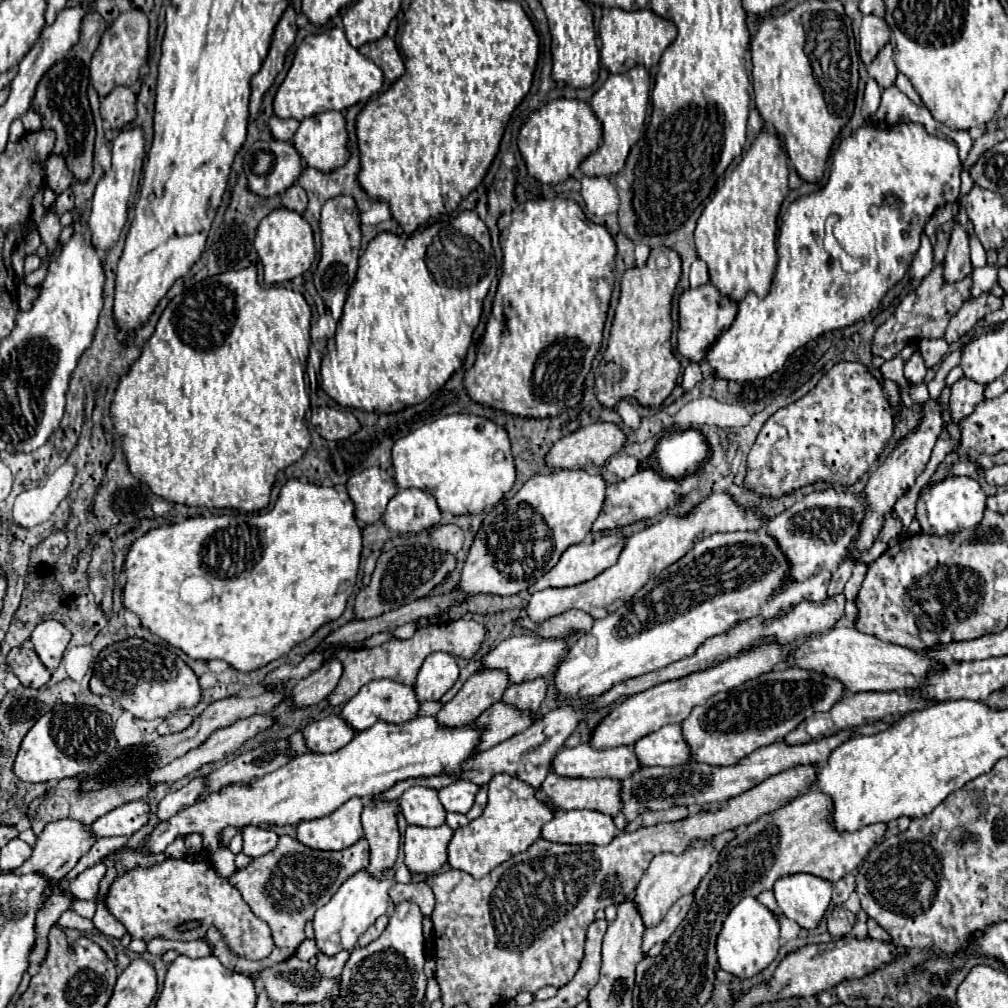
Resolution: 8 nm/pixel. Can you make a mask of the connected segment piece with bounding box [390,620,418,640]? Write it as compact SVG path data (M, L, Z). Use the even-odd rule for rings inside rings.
M412 620L412 622L404 624L404 626L398 626L398 628L394 628L390 634L392 634L392 638L408 640L408 638L412 638L412 634L414 634L416 630L418 630L418 624L416 624L416 620Z

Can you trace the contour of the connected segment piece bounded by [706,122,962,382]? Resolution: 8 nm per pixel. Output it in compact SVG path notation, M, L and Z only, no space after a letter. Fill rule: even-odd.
M866 122L850 136L842 138L832 156L826 186L808 196L796 198L782 218L778 234L778 264L768 296L756 298L756 294L746 294L746 298L738 302L738 314L732 326L710 346L706 362L712 366L714 374L736 382L766 378L780 370L788 356L810 340L832 330L842 330L876 310L886 292L898 284L910 268L926 222L940 206L958 200L960 172L962 164L958 160L956 146L946 138L930 136L924 126L914 122L886 128ZM830 214L838 216L834 236L842 248L846 252L854 252L862 260L862 268L858 272L844 272L822 246L824 220Z

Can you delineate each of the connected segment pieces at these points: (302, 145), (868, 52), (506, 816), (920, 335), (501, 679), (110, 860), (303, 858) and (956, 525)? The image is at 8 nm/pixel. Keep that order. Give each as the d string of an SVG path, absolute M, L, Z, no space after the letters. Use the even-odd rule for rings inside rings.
M324 112L324 114L318 114L318 116L306 118L306 120L300 122L300 128L294 134L292 144L310 168L336 170L336 166L344 166L344 162L348 162L348 154L350 154L346 118L342 116L342 112Z
M872 14L862 18L862 24L860 24L860 58L866 66L884 48L888 38L890 38L890 28L886 26L884 18L878 18Z
M496 774L488 782L488 804L482 816L454 832L448 844L448 864L474 878L482 878L508 858L528 850L536 840L540 840L540 830L550 820L550 808L536 798L536 790L532 786L520 782L520 778L512 778L510 774Z
M934 266L932 272L922 280L922 284L912 290L896 308L896 312L876 330L874 334L874 342L872 342L872 354L880 356L884 360L892 360L896 358L908 344L912 344L912 340L934 340L934 338L942 338L948 320L960 310L960 306L964 304L964 296L960 292L958 286L966 286L966 294L970 290L970 276L962 282L954 282L948 284L942 278L942 266Z
M482 668L472 674L462 690L436 714L442 726L464 726L474 722L484 710L500 702L508 688L508 674L504 670Z
M124 852L124 854L118 854L118 856L116 856L116 854L106 856L104 862L106 862L106 866L108 866L108 872L106 872L104 880L100 882L98 894L104 898L104 896L108 894L108 890L110 890L110 886L112 886L112 882L114 882L118 876L126 874L128 870L132 870L132 868L136 868L136 866L142 866L142 868L156 866L156 864L160 864L160 862L164 862L164 860L166 860L164 854L158 854L158 856L142 856L142 854Z
M280 836L276 850L272 850L260 858L254 858L246 868L236 870L228 878L230 886L240 890L244 902L252 908L252 912L270 926L272 938L276 944L272 954L258 962L240 958L227 948L223 939L220 939L220 932L212 927L206 934L206 939L214 948L212 955L218 956L226 968L240 972L240 974L258 972L258 970L264 970L272 964L278 964L278 962L294 956L296 948L306 940L306 936L304 936L306 922L312 920L314 912L322 904L326 904L352 874L368 868L368 860L370 860L370 848L368 848L366 838L360 838L350 848L344 848L338 852L324 852L324 850L312 850L290 836Z
M946 478L940 484L934 484L926 494L922 494L916 502L916 520L922 526L924 534L936 534L936 536L946 536L946 534L956 534L960 530L976 528L986 510L986 494L980 488L980 484L972 478Z

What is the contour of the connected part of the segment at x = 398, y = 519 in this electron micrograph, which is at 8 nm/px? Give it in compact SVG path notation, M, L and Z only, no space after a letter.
M406 488L396 494L386 508L384 524L392 532L422 532L440 522L440 508L436 506L436 498L418 488Z

